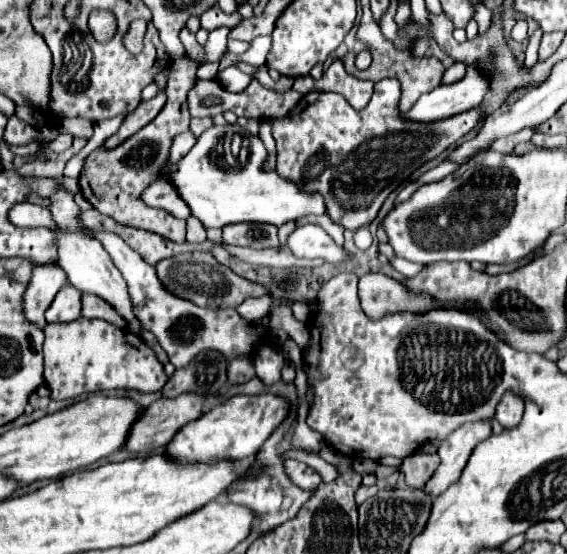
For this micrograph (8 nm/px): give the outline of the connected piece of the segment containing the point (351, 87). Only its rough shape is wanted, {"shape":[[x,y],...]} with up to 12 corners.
{"shape":[[335,60],[319,80],[299,76],[295,92],[337,92],[363,108],[373,82],[349,76]]}

